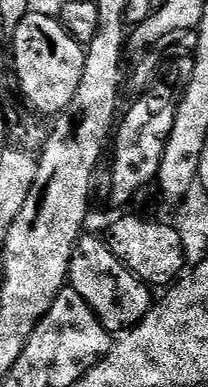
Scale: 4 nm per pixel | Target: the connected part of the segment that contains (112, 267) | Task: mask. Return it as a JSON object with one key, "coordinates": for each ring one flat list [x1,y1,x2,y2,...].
{"coordinates":[[85,234,76,245,68,270,68,283,92,306,105,329,113,333,124,333,135,327,154,306,154,295,148,284,114,257,103,238,95,239,92,235]]}

